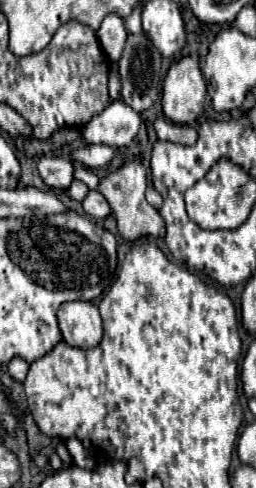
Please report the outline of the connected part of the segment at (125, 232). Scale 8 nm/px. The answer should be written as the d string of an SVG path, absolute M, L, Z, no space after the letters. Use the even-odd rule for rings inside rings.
M135 159L133 163L123 165L117 171L113 171L107 177L101 179L99 191L109 201L111 211L117 219L119 235L125 241L135 241L135 239L145 237L145 235L153 235L153 237L163 237L165 235L165 221L159 215L159 211L147 203L145 189L147 189L147 171L145 171L141 159Z

